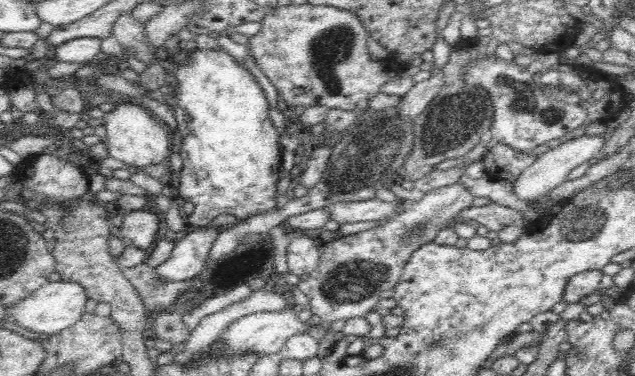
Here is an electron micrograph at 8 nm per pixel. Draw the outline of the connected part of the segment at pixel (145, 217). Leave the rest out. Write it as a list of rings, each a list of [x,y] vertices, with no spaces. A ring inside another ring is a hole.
[[[139,210],[139,212],[124,213],[121,235],[126,242],[137,249],[147,251],[153,242],[157,241],[159,215]]]

